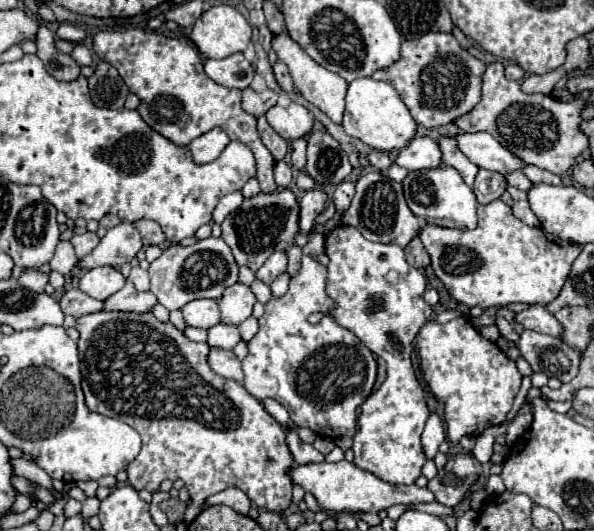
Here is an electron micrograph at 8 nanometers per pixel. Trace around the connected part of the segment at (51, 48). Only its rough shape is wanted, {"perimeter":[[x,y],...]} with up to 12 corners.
{"perimeter":[[40,25],[38,57],[58,81],[74,81],[80,65],[54,45],[54,33]]}

